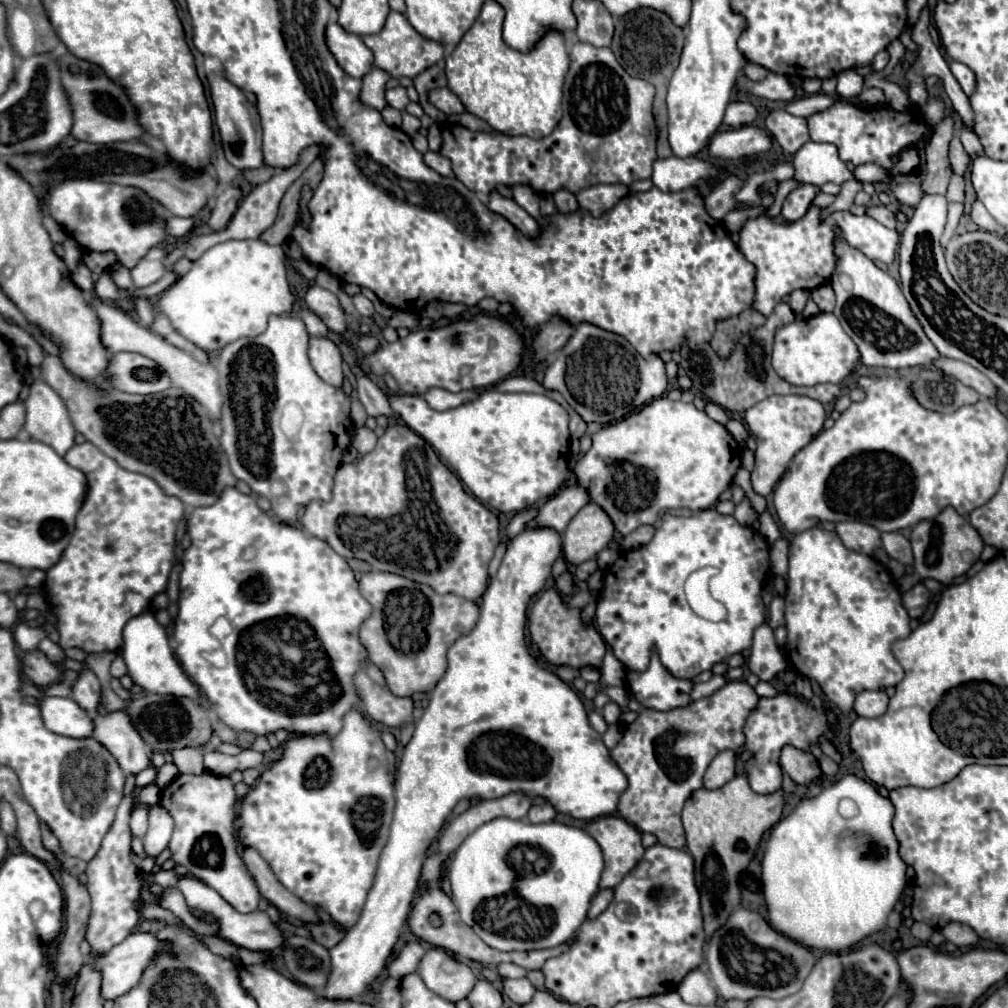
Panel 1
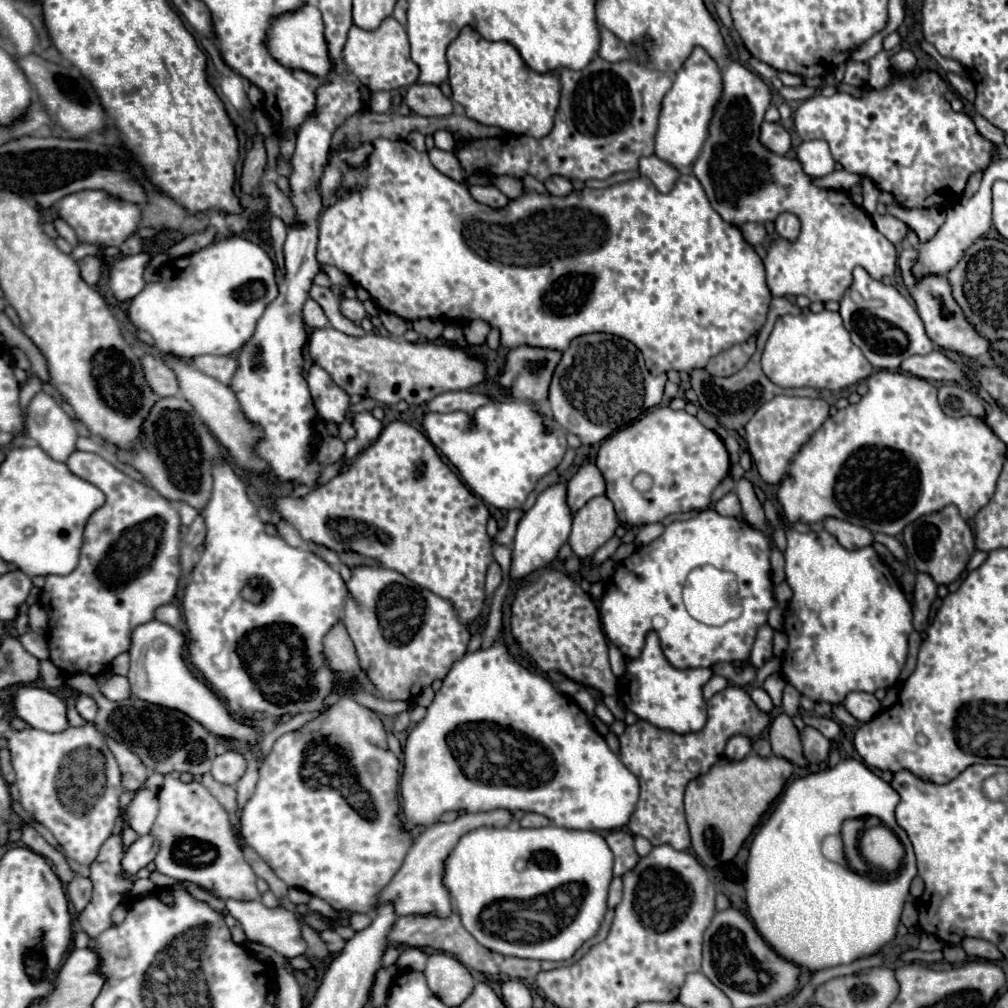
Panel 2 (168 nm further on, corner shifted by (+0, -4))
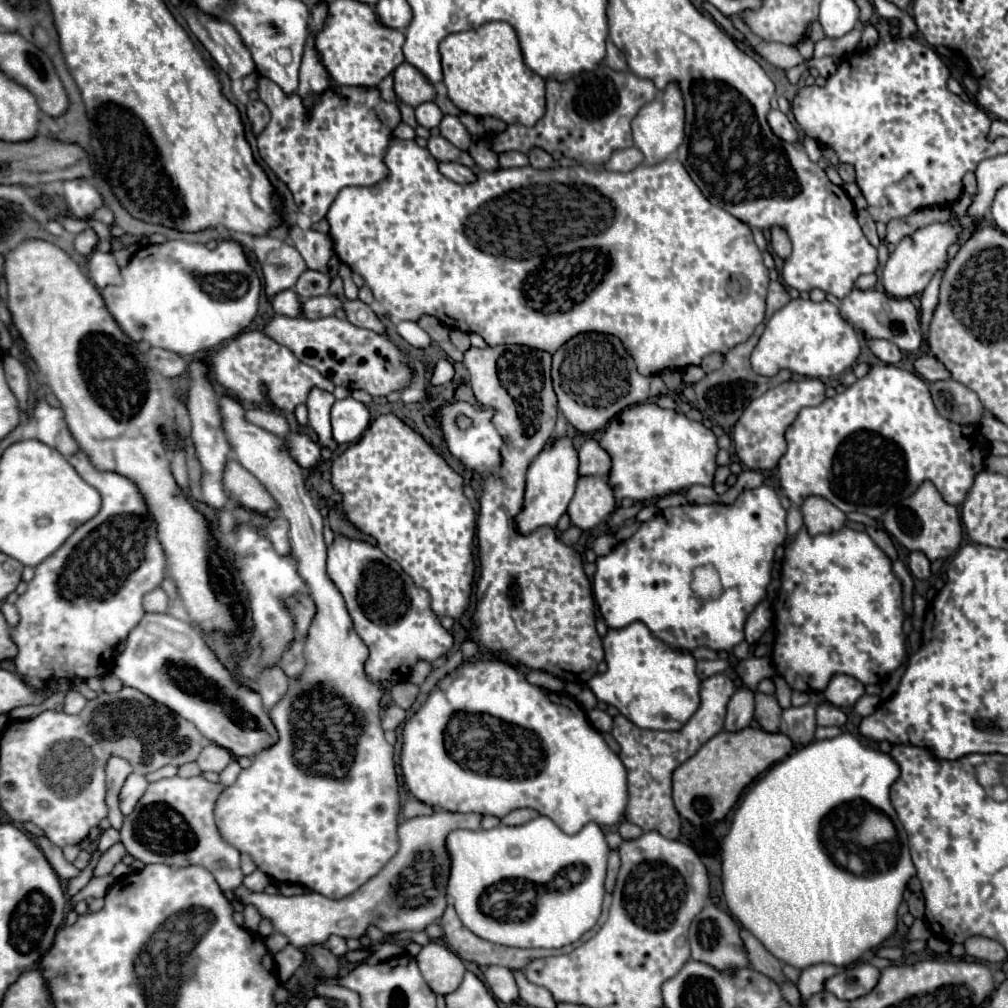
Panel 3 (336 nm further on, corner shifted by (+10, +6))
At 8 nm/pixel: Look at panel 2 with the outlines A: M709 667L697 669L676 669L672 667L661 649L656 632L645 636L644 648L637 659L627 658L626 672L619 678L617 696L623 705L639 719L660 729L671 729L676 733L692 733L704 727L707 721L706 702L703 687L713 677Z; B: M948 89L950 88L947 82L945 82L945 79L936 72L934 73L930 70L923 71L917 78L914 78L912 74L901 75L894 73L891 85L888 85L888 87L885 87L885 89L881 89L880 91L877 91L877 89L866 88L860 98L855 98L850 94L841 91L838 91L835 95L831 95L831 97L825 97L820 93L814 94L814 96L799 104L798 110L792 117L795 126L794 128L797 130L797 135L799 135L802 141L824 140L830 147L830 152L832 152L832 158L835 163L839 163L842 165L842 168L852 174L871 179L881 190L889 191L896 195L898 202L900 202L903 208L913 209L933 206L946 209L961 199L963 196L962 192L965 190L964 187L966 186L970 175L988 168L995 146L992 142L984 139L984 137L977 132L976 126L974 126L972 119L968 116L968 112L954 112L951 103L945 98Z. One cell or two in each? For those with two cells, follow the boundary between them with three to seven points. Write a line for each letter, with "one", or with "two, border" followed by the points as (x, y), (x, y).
A: one
B: one

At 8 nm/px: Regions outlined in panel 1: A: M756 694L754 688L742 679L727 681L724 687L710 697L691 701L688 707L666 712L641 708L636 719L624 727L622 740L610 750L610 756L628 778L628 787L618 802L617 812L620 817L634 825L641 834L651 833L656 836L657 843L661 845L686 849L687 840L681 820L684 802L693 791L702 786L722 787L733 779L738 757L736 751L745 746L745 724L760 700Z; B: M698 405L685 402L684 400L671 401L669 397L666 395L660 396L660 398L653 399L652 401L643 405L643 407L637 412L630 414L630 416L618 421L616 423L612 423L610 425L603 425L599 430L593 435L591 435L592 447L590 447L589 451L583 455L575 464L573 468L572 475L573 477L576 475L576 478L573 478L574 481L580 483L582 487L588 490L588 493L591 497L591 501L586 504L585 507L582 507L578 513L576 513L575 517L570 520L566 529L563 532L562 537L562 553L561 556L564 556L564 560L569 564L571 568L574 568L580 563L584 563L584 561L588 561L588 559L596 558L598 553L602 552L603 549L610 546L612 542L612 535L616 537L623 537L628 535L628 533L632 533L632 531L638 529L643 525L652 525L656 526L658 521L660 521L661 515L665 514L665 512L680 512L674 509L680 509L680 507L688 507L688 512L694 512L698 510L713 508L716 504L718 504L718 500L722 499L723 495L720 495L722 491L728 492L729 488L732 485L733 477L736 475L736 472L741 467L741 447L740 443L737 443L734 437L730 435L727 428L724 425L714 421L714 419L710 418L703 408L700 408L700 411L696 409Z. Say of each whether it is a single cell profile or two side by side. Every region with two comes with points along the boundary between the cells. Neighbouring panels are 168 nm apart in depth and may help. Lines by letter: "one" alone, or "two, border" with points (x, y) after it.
A: two, border (735, 751), (726, 748), (709, 763), (703, 774), (703, 785)
B: two, border (591, 501), (595, 502), (608, 515), (616, 534)

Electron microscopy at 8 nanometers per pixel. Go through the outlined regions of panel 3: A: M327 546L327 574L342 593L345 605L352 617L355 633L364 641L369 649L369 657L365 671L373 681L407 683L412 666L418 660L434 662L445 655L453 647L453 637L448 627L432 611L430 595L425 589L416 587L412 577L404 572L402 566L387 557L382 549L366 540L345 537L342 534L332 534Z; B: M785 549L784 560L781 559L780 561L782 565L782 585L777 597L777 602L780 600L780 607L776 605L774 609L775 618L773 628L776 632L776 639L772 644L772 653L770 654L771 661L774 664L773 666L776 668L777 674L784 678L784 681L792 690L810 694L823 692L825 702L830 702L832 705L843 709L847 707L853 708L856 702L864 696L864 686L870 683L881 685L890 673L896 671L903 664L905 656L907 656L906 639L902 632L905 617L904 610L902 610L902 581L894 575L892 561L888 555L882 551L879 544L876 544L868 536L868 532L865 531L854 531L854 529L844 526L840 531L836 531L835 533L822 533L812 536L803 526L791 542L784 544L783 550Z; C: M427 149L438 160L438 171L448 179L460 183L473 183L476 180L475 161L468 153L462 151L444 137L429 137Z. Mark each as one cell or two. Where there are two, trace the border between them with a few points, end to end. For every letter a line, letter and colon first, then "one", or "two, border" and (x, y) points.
A: one
B: two, border (864, 685), (857, 678), (849, 674), (836, 673), (829, 679), (823, 691)
C: two, border (439, 162), (441, 160), (455, 161), (473, 169)

